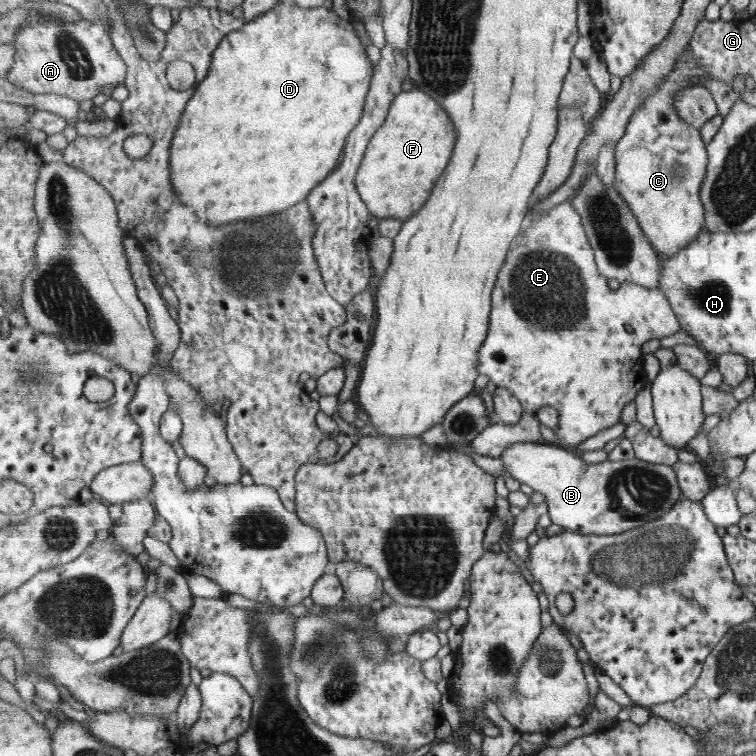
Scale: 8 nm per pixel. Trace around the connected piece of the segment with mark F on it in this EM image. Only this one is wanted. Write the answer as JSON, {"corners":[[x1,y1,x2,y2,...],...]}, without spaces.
{"corners":[[415,87,399,93,387,122,367,148,367,158,359,170,361,174,357,174,358,191,371,214,403,221,413,215,412,211,419,212,447,168,455,140,457,130,435,98]]}

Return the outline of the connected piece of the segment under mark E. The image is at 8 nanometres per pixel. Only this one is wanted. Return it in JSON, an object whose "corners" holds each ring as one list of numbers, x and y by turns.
{"corners":[[571,201,561,203,548,212,536,214,533,210,529,212,528,220,522,227,520,236,514,241,512,249,508,252,507,264,503,266,499,274,499,282,495,292,492,292,492,313,490,314,490,329,488,337,480,350,479,371,486,374,496,386,508,388,523,404,525,414,537,414,539,408,544,406,553,407,558,413,558,427,555,430,557,443,562,446,578,447,589,438,620,424,623,407,645,388,645,385,652,383,644,369,643,344,649,340,662,339,666,336,673,336,682,330,680,319,676,311,672,309,672,303,668,295,660,288,650,289,635,283,620,284,616,290,611,290,607,284,607,277,600,273,596,261,596,252,589,240,584,225,584,218,579,211,573,207]]}

